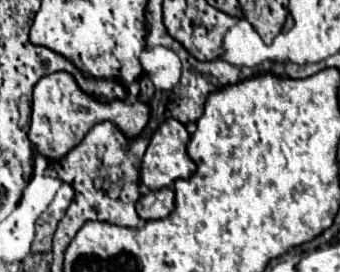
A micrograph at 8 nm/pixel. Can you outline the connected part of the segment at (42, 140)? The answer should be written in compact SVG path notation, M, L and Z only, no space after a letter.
M54 72L44 76L36 86L34 86L34 96L32 96L32 124L30 124L30 140L36 144L38 152L44 154L50 162L60 160L70 148L82 142L86 132L104 120L110 120L128 138L134 138L142 132L142 128L148 124L150 118L150 106L142 100L136 100L134 104L128 104L126 100L108 100L100 102L98 98L86 94L72 74L68 72Z

